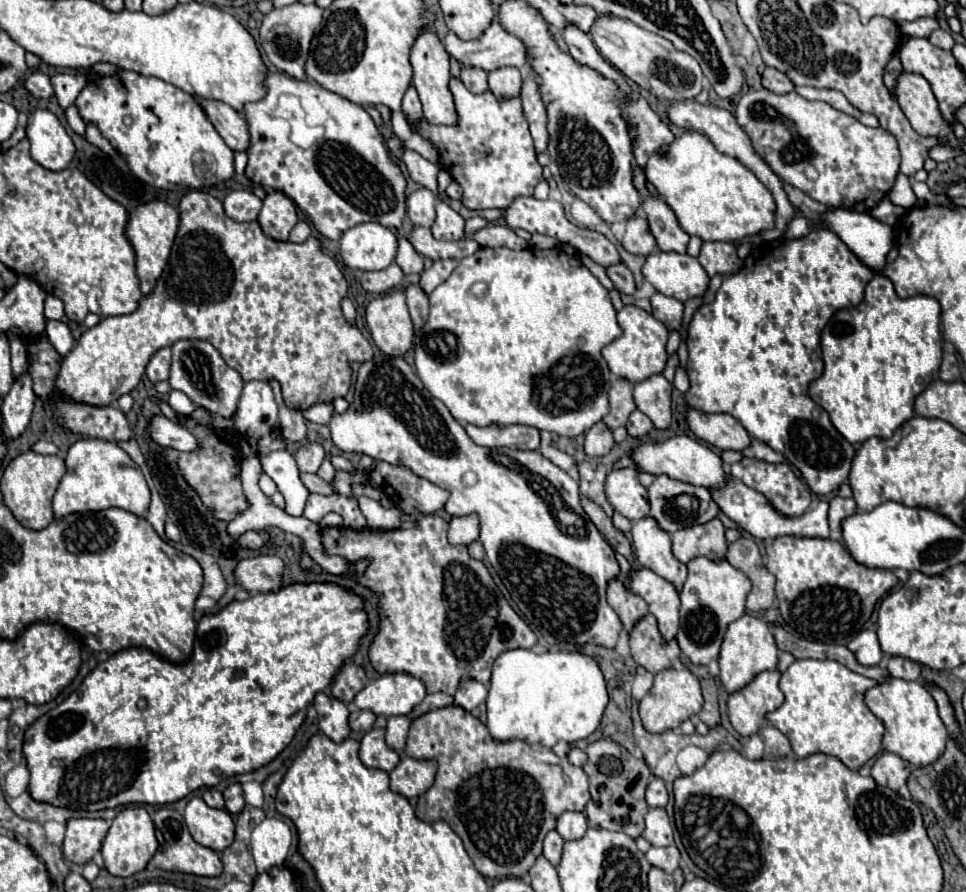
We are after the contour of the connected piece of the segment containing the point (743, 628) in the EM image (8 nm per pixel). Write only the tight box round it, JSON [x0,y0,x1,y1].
[719,614,777,692]

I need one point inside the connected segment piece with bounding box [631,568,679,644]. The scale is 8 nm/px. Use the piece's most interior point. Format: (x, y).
(663, 601)

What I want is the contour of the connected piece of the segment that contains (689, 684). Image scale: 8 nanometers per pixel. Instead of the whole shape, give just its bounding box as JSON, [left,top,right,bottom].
[639,668,703,734]

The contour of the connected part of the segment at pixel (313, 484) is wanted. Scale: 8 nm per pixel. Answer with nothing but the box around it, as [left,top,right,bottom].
[301,472,331,494]

